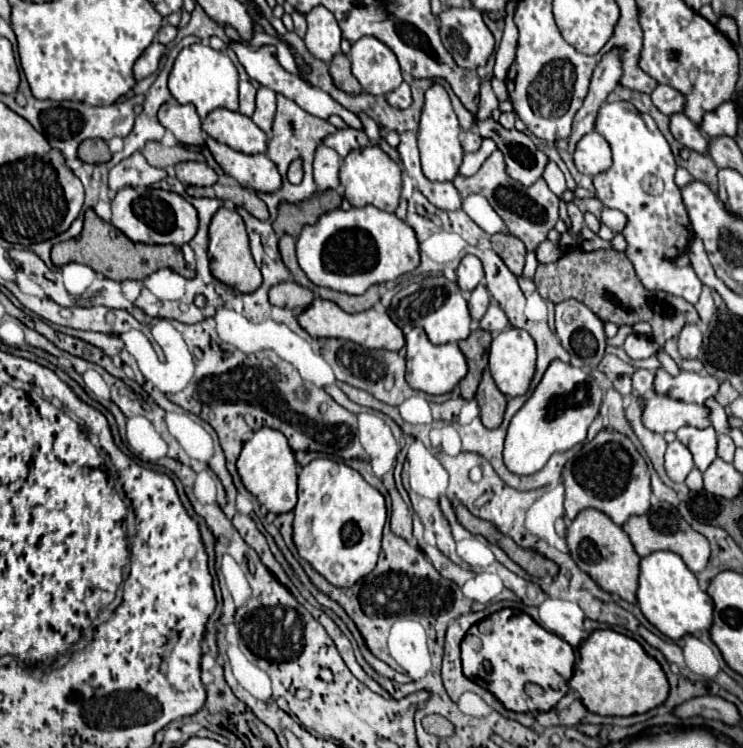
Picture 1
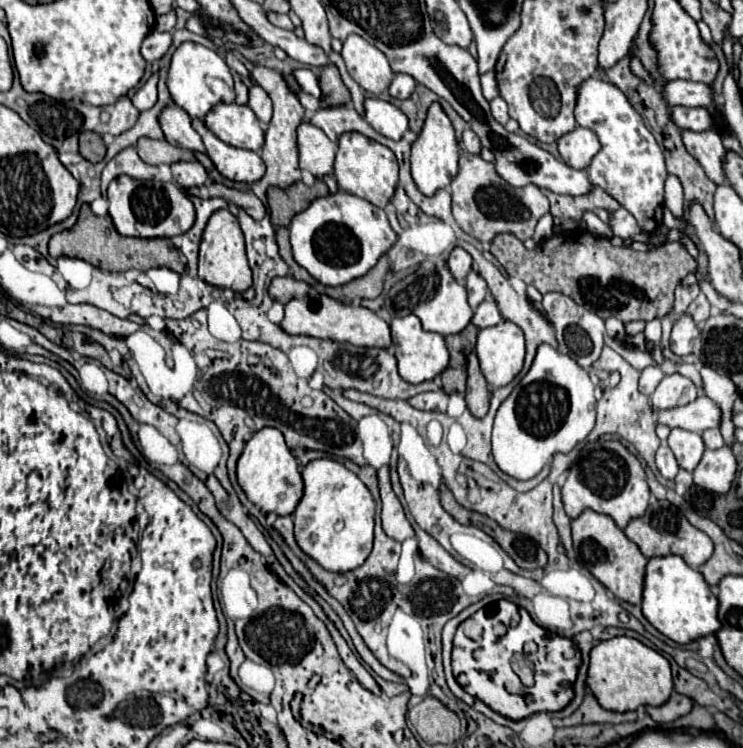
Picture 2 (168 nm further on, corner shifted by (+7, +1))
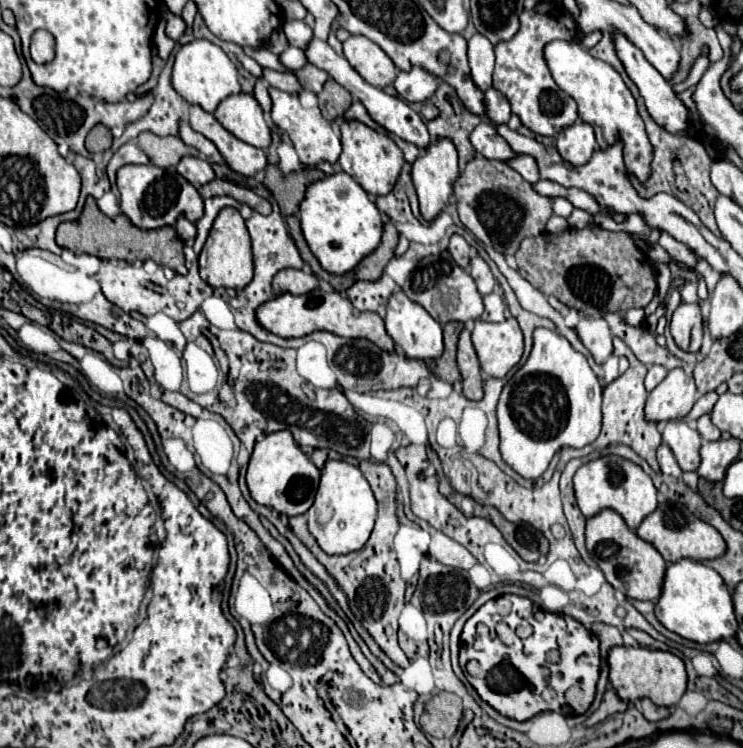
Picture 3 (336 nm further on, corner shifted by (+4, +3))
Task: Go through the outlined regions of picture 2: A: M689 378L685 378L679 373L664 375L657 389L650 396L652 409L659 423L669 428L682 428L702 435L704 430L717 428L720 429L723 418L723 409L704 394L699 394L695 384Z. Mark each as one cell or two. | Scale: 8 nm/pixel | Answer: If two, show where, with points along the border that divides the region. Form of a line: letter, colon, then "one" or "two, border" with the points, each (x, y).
A: two, border (699, 394), (683, 405), (655, 412)

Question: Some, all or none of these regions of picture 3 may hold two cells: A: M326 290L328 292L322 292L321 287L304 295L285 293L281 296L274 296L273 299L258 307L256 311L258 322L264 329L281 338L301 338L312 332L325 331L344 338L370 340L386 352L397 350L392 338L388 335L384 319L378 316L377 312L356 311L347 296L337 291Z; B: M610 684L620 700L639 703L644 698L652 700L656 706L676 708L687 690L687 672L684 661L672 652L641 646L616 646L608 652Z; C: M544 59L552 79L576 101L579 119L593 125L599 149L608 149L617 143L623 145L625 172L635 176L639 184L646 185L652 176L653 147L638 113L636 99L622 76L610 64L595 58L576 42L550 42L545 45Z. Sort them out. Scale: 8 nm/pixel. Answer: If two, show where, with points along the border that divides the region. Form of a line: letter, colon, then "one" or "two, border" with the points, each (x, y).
A: one
B: one
C: one

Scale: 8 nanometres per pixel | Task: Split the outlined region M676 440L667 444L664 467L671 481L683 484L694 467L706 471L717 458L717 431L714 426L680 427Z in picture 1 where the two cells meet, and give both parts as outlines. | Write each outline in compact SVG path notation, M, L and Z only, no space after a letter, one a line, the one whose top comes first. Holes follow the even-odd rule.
M694 426L680 427L675 432L679 439L692 453L695 467L706 471L712 461L717 458L717 431L714 426L698 428Z
M679 439L667 444L664 456L664 467L671 481L683 484L686 477L695 467L692 453Z

